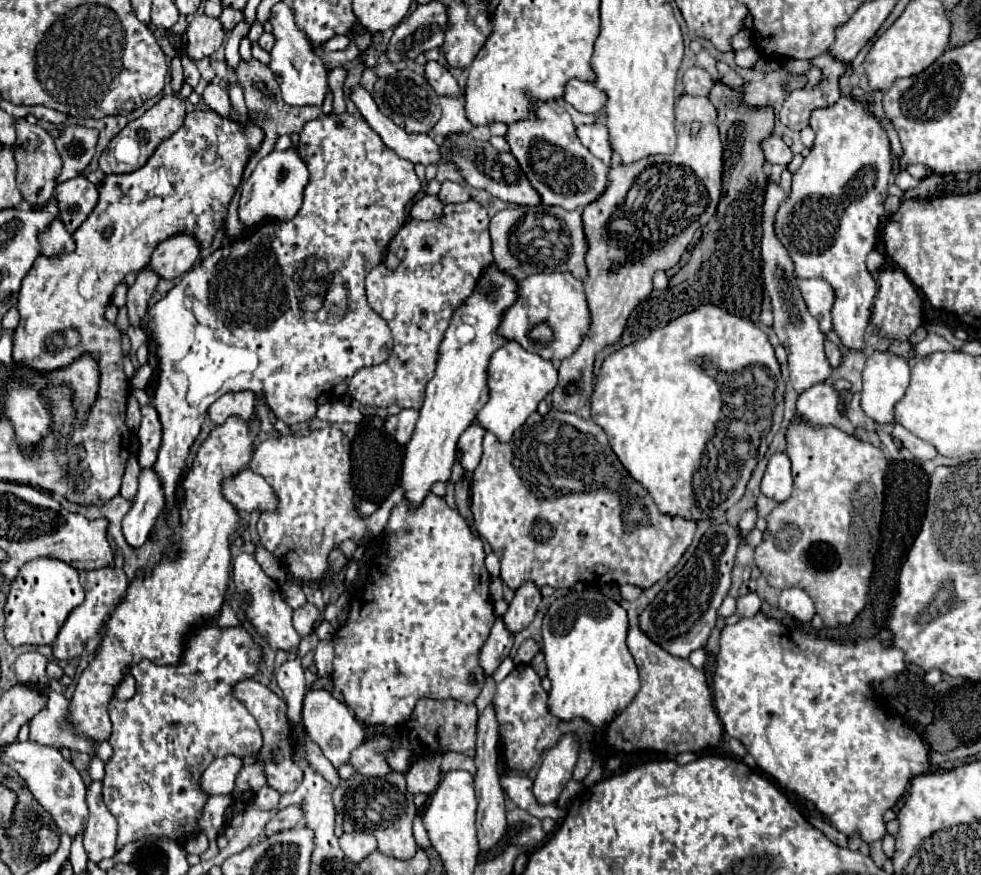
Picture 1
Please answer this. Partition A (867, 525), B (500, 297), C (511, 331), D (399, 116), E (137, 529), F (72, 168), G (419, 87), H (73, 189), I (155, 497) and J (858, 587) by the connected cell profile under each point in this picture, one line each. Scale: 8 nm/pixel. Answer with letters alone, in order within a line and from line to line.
A J
B
C
D G
E I
F
H

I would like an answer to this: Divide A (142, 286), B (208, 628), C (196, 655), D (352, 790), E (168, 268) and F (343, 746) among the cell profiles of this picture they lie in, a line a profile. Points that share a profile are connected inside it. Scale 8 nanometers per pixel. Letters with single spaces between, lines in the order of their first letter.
A
B C
D
E
F

